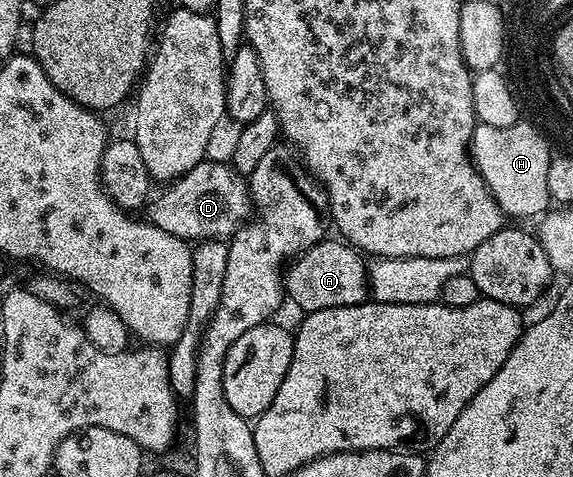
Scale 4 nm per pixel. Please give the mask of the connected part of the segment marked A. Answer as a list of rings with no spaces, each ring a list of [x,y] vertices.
[[[324,239],[312,249],[300,253],[286,266],[285,293],[304,314],[321,311],[329,307],[359,305],[368,300],[368,266],[356,250],[342,240]]]

